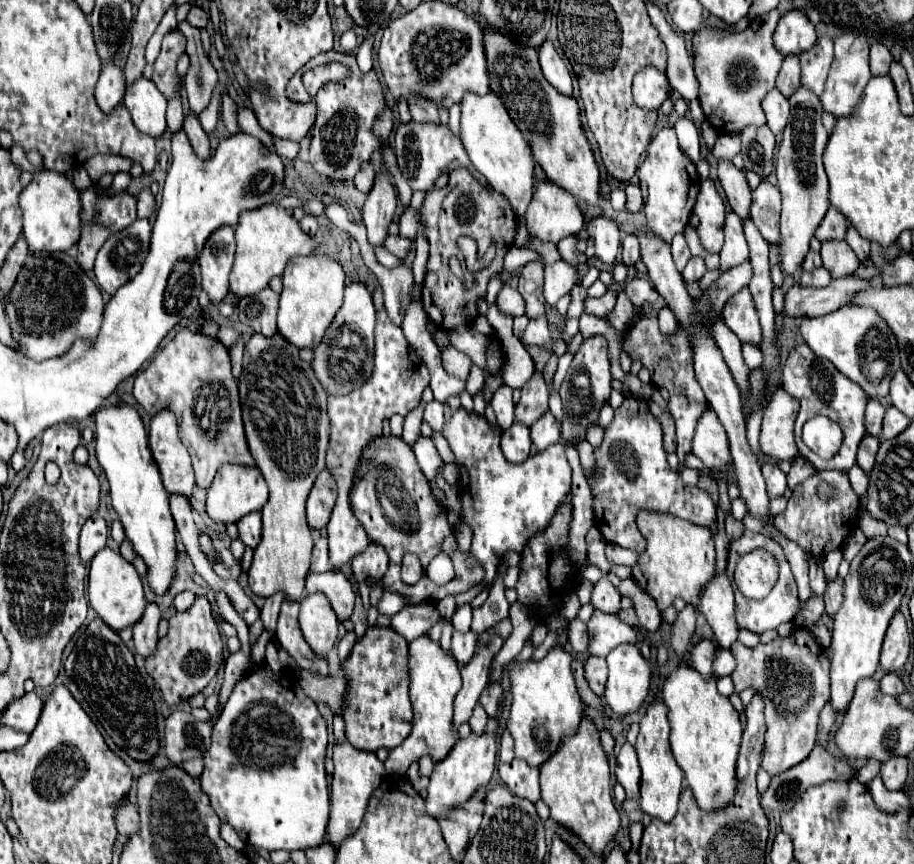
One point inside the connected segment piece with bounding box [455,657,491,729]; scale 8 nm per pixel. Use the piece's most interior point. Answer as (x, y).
(475, 674)

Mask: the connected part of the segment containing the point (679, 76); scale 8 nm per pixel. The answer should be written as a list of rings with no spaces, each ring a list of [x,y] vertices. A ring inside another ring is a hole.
[[[645,1],[647,5],[647,13],[653,21],[653,25],[657,27],[665,47],[667,47],[667,79],[673,91],[677,91],[685,101],[693,101],[699,95],[699,83],[693,71],[693,61],[691,61],[691,53],[685,47],[685,41],[681,35],[677,35],[671,25],[667,23],[663,11],[651,3]]]

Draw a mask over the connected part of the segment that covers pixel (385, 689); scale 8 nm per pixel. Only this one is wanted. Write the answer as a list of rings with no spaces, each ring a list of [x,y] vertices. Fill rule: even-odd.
[[[369,627],[363,639],[355,643],[351,655],[343,663],[343,669],[349,677],[349,695],[343,715],[345,733],[347,741],[357,749],[395,749],[395,745],[401,745],[411,733],[407,645],[409,643],[393,629]]]

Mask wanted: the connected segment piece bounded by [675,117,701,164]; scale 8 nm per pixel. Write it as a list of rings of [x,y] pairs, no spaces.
[[[681,117],[681,119],[675,123],[675,131],[677,131],[679,147],[683,149],[685,155],[687,155],[694,164],[697,164],[697,161],[701,158],[700,140],[697,140],[698,131],[690,130],[690,120],[685,119],[685,117]]]

